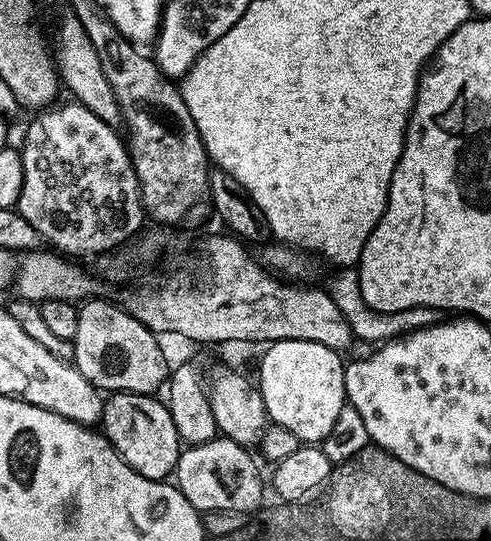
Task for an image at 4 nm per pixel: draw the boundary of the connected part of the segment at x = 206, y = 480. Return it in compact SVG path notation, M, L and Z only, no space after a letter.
M217 437L209 443L203 443L197 447L185 446L180 452L180 460L176 463L174 472L175 486L186 497L186 501L190 501L190 505L194 505L196 510L203 513L210 509L234 509L235 511L243 511L252 513L257 510L264 502L264 487L266 491L266 483L260 480L260 471L256 468L254 460L248 456L249 448L247 446L235 443L233 439L225 439Z

